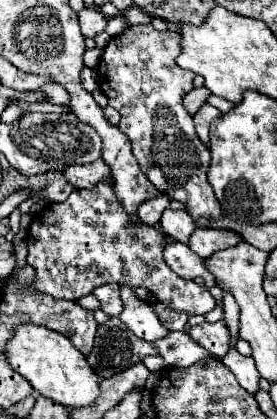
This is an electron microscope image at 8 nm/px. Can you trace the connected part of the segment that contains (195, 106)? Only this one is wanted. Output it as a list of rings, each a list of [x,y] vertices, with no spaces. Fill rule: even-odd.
[[[200,87],[200,89],[192,89],[190,93],[186,93],[184,95],[184,99],[182,99],[182,105],[188,109],[188,113],[190,115],[194,115],[204,103],[206,103],[206,97],[208,97],[210,93],[208,93],[208,89],[206,87]]]

